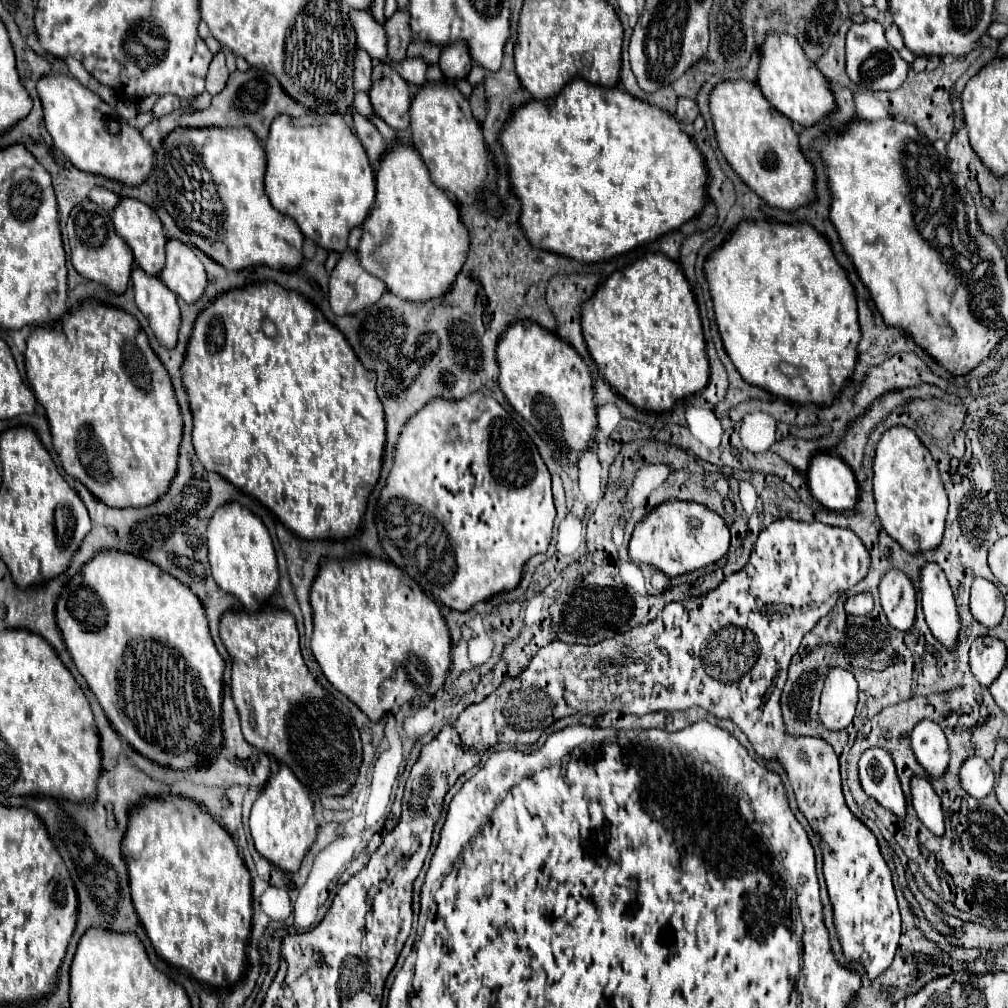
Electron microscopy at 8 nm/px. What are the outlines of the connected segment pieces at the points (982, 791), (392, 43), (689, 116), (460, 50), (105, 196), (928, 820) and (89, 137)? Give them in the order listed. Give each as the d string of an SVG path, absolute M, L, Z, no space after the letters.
M968 757L960 769L962 789L976 797L984 799L994 787L994 771L982 757Z
M396 11L384 23L384 31L388 37L388 59L392 63L402 63L406 59L406 47L410 43L410 25L408 25L408 11Z
M680 97L678 99L678 107L676 107L676 119L682 125L690 125L690 123L694 123L696 117L698 117L698 105L696 105L696 101L688 99L688 97Z
M454 43L450 47L444 47L440 57L440 69L446 79L458 81L468 77L472 67L472 59L468 55L468 47L464 43Z
M92 189L92 193L90 193L90 201L94 201L94 203L98 203L102 209L106 209L106 211L114 211L114 207L118 205L118 201L120 201L120 197L116 195L116 193L112 193L112 191L108 191L108 189Z
M924 777L912 779L912 801L914 801L914 809L918 813L918 819L934 835L940 837L944 833L944 809L942 809L940 797L934 793L928 779L924 779Z
M46 75L38 81L38 93L44 105L46 129L54 145L66 159L88 173L108 177L124 185L144 183L154 167L154 149L142 133L130 125L120 125L116 111L96 93L82 87L68 75Z

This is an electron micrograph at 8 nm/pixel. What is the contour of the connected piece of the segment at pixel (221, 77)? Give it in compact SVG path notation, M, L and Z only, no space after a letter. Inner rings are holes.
M220 51L218 55L214 55L210 67L208 67L208 75L206 75L206 91L210 95L216 95L224 89L228 81L228 69L224 63L224 51Z

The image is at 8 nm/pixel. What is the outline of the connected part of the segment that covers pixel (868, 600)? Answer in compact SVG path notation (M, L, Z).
M856 593L852 597L846 599L846 611L852 613L852 615L868 615L874 607L874 601L872 601L872 593Z

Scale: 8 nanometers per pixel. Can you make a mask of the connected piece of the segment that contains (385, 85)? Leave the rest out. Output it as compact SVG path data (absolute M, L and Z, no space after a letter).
M380 63L372 73L370 101L376 113L394 129L406 131L410 127L410 85L388 63Z

